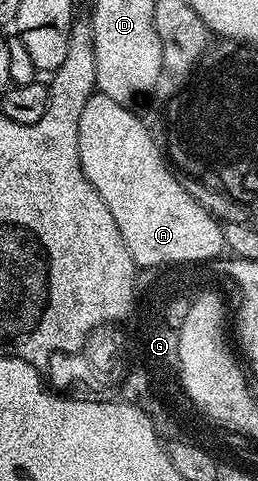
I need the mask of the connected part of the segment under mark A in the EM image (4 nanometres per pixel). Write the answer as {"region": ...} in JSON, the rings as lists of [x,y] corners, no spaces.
{"region":[[[95,92],[84,104],[78,125],[80,164],[86,179],[108,204],[116,228],[136,261],[165,262],[167,259],[217,259],[223,253],[222,226],[205,210],[191,191],[176,177],[158,145],[151,127],[130,111],[129,105]]]}

